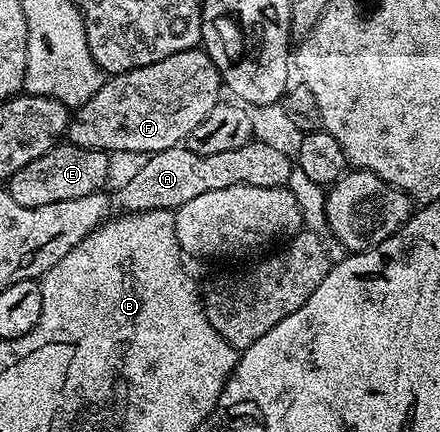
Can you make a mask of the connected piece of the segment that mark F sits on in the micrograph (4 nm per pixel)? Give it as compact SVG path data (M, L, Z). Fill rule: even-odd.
M205 50L172 53L172 57L164 57L164 61L156 61L140 69L109 76L102 82L100 89L88 95L71 114L65 138L84 149L107 153L126 151L151 155L162 152L164 149L185 144L188 133L192 133L192 129L196 129L196 125L200 125L200 121L204 121L204 117L212 113L214 106L220 102L221 95L218 94L223 94L223 91L220 73L213 61L206 56Z

